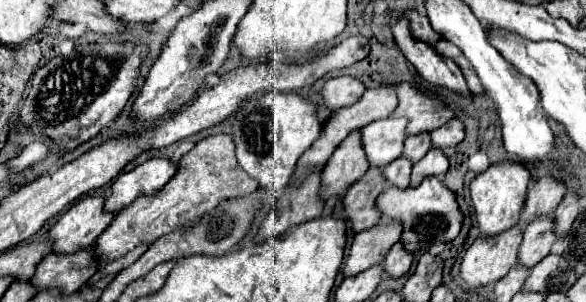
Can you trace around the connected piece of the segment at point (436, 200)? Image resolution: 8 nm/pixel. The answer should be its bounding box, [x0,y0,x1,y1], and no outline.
[376,175,462,253]

